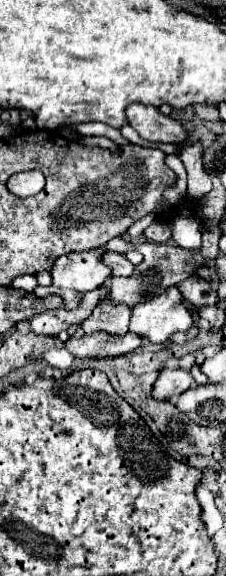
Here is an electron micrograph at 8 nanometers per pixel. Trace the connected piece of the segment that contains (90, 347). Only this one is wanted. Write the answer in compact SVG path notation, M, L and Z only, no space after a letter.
M106 332L84 334L82 338L70 338L66 342L66 350L78 358L114 358L128 352L134 352L142 346L144 336L128 332L124 336L110 336Z

